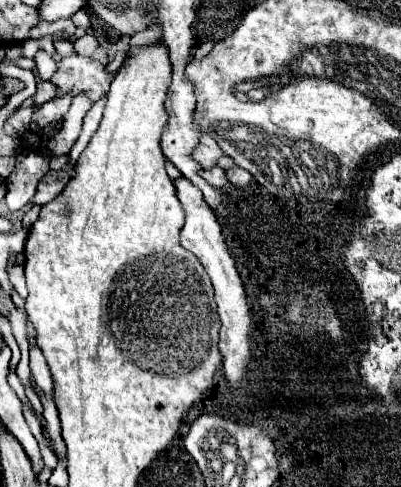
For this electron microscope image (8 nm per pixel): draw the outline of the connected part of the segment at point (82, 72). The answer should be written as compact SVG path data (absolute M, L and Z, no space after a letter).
M70 55L58 63L58 71L52 77L52 83L58 85L58 95L72 91L74 95L86 91L92 101L98 101L104 93L108 93L112 81L112 73L104 71L100 61L92 61L80 55Z

